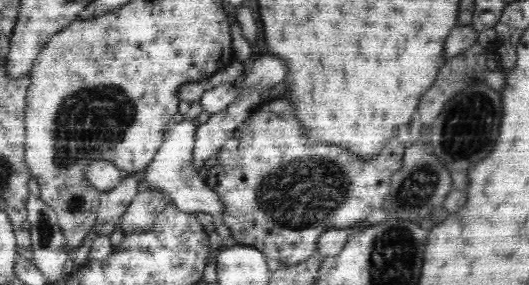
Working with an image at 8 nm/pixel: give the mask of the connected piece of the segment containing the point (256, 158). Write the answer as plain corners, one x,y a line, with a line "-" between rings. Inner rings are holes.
288,99
263,102
226,139
218,152
218,164
208,168
206,176
206,183
221,200
222,222
234,242
254,247
284,267
310,259
323,232
355,227
378,210
406,148
394,136
386,152
366,159
340,146
312,142
304,132
-
318,156
338,156
338,160

